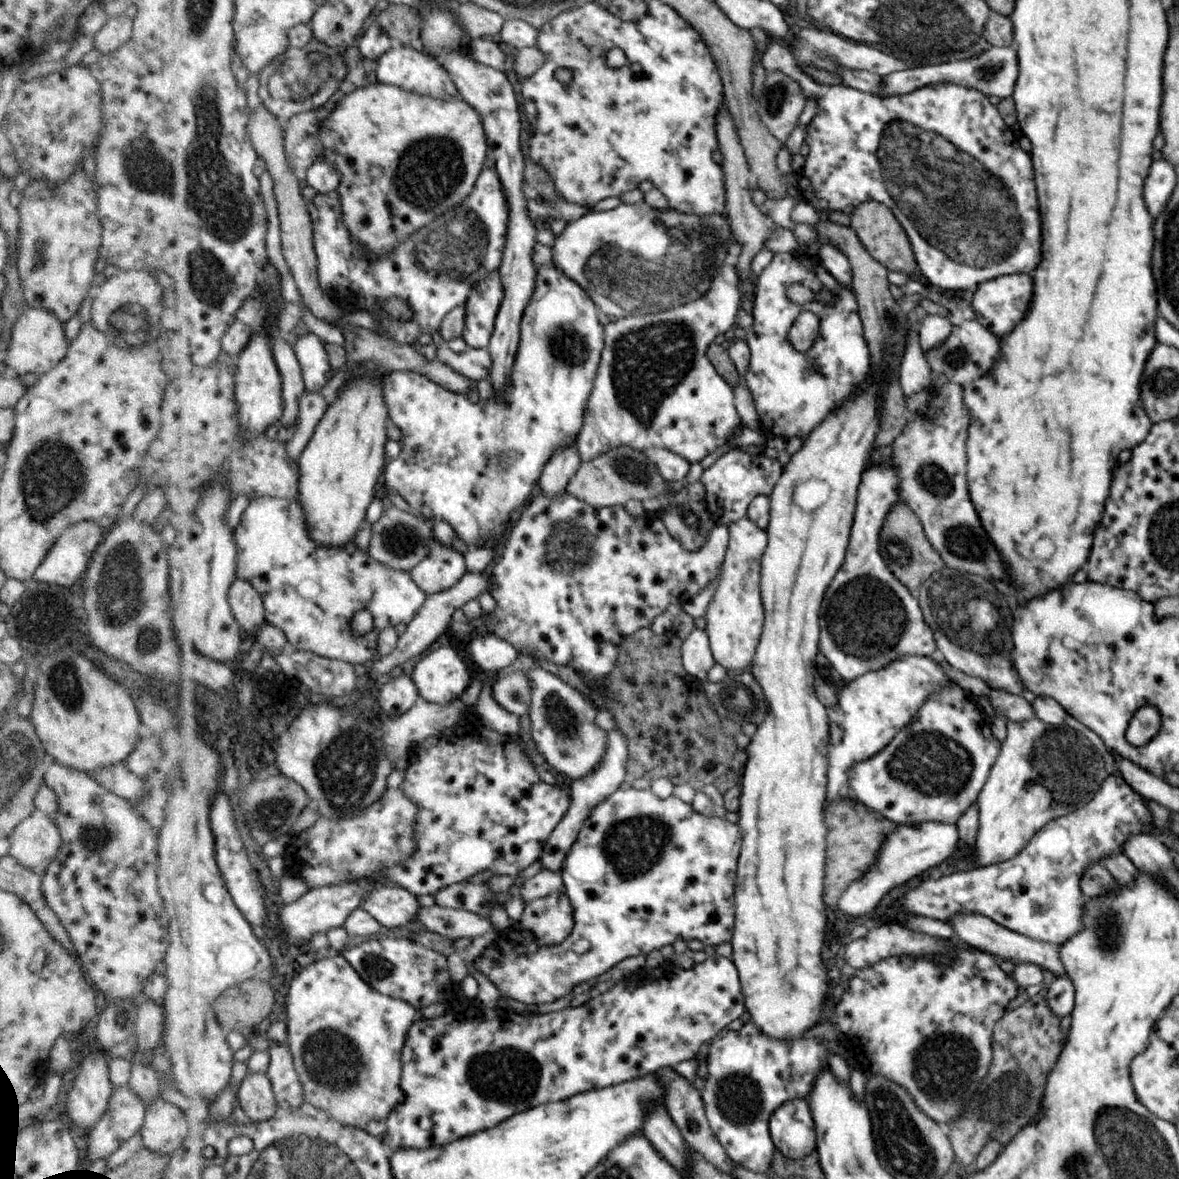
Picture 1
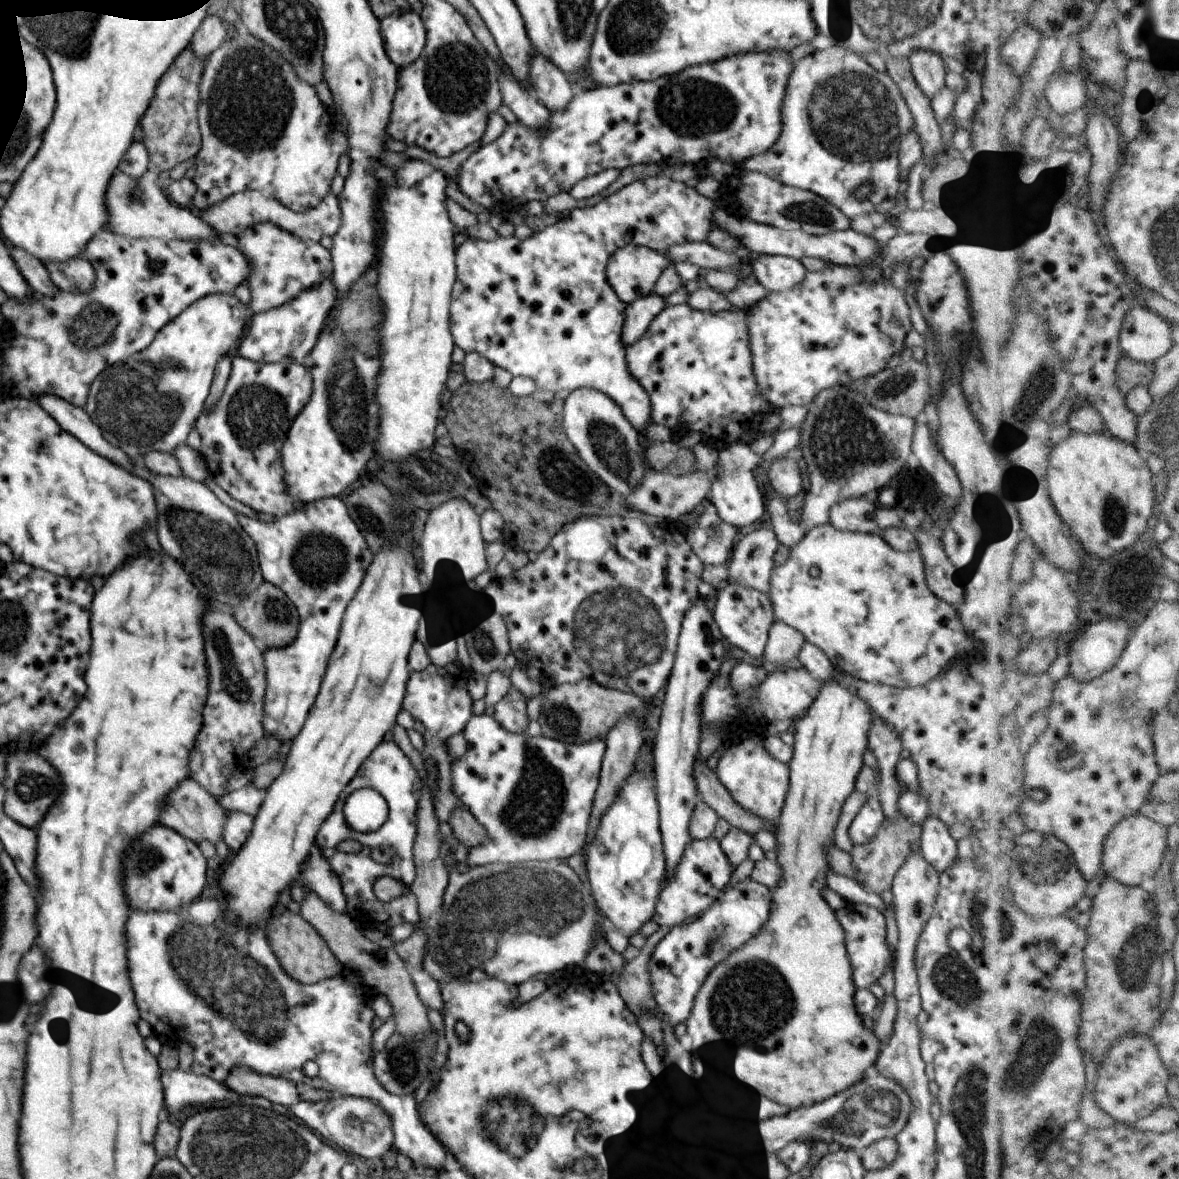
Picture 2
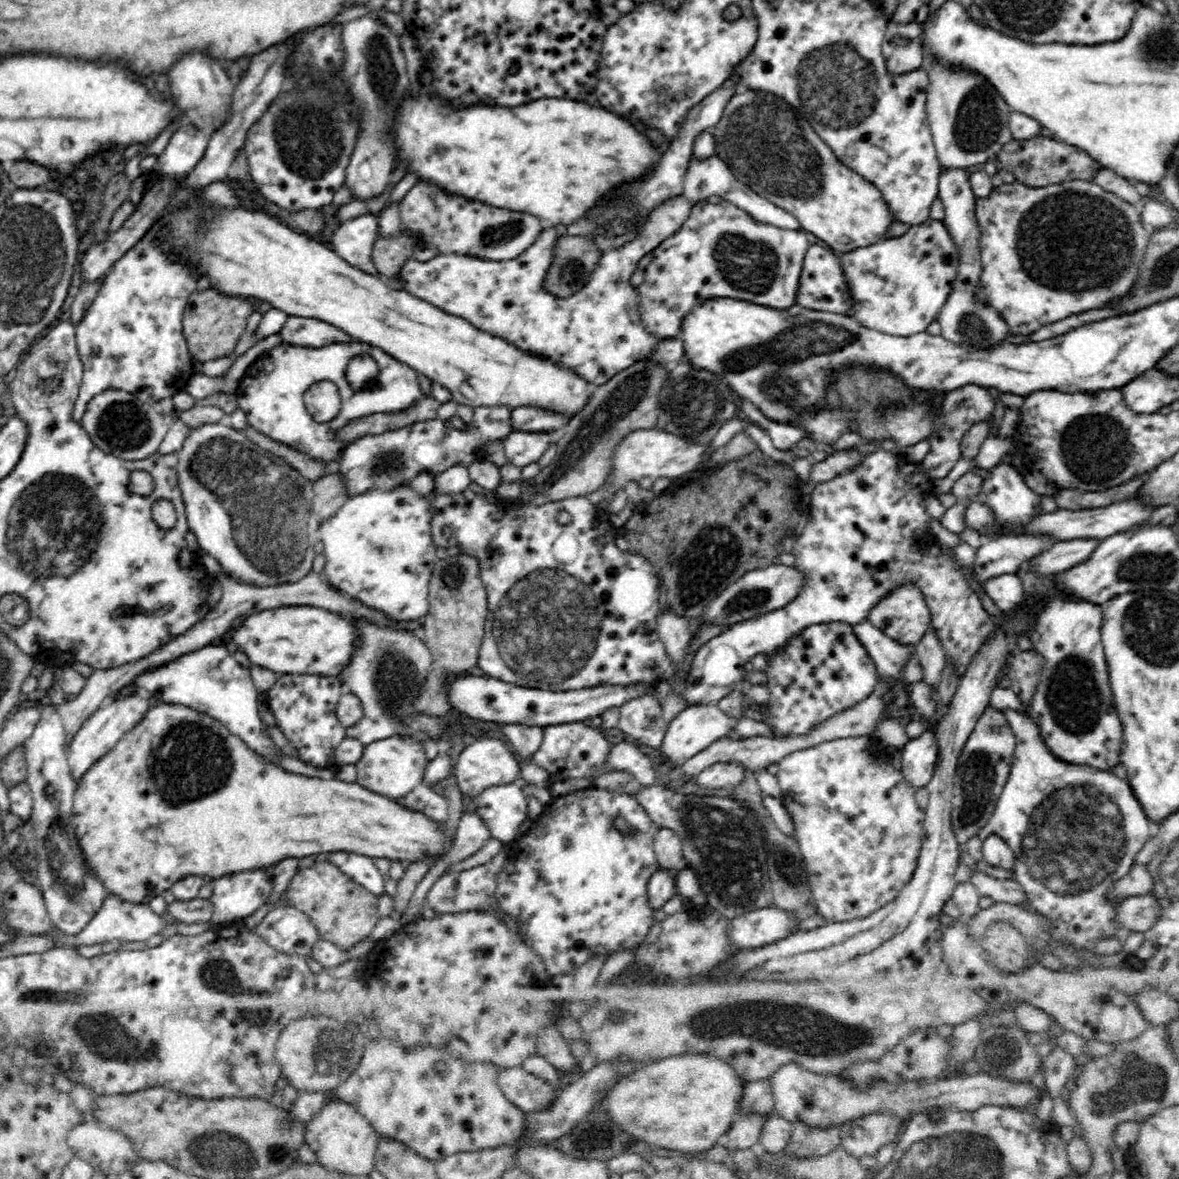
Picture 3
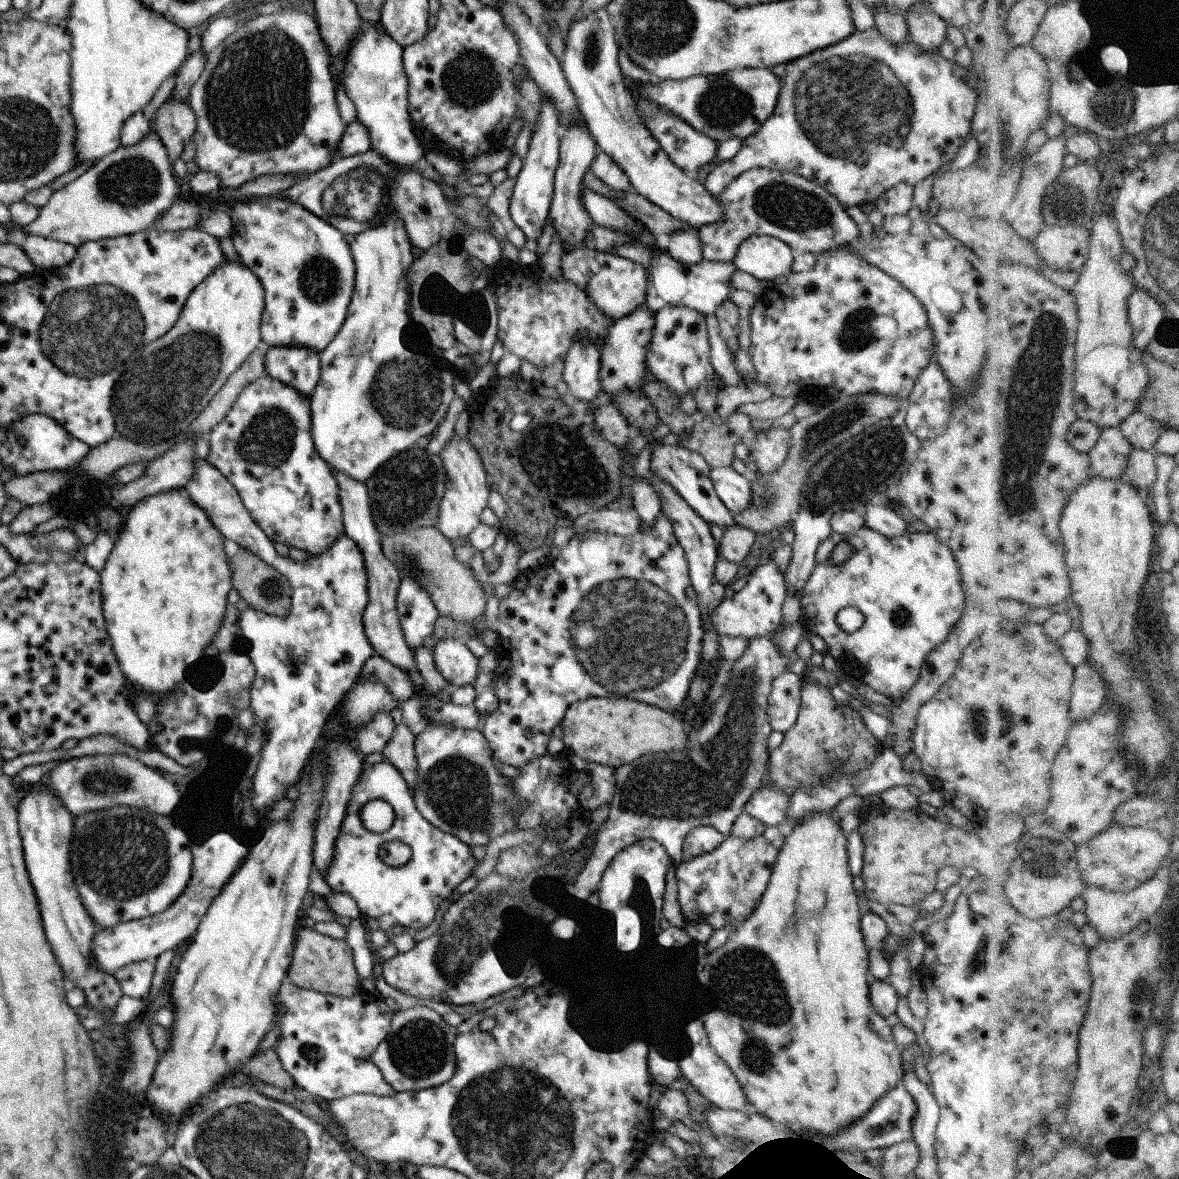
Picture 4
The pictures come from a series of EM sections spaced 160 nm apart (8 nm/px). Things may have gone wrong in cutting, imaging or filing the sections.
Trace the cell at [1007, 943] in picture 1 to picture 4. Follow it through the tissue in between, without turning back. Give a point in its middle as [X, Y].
[124, 194]

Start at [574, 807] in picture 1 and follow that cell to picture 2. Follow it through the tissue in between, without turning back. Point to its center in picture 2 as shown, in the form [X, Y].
[639, 314]

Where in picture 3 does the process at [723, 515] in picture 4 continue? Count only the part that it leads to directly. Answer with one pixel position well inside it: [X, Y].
[866, 532]

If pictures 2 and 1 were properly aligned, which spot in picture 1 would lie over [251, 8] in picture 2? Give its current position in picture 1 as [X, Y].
[937, 1166]

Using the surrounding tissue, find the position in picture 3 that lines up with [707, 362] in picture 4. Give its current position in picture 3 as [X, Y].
[820, 701]

